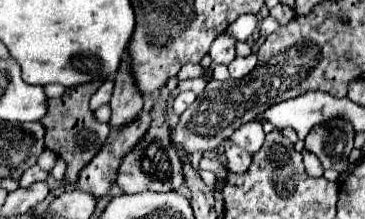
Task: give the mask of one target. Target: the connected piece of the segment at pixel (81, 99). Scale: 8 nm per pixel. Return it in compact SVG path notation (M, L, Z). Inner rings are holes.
M100 83L72 87L60 99L48 99L48 113L42 119L42 125L46 127L46 149L66 161L66 187L70 189L78 187L80 171L98 155L110 133L108 123L100 123L88 107L90 95L98 89L98 85Z

